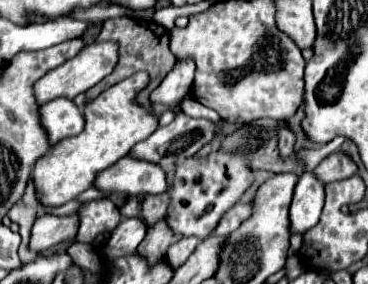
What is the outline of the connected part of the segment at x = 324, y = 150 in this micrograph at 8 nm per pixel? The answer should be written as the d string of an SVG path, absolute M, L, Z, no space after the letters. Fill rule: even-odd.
M337 136L337 138L331 140L329 144L317 148L317 150L301 150L301 152L297 152L297 156L299 156L299 160L303 160L303 164L305 164L307 170L313 170L325 156L341 150L343 142L345 142L345 138L343 138L343 136Z

